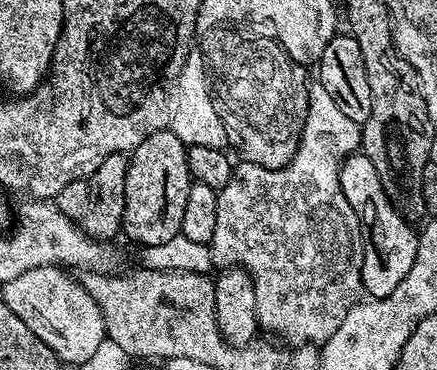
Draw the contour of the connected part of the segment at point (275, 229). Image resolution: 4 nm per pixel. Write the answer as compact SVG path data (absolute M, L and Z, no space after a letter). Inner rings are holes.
M318 86L315 91L307 95L305 103L305 112L302 118L302 127L296 142L295 152L291 156L291 160L281 168L266 168L254 164L253 162L238 162L238 166L232 170L225 186L216 194L215 200L215 223L214 233L210 241L211 261L212 264L219 269L225 267L240 266L244 271L249 273L251 284L254 287L254 297L256 298L257 325L263 328L272 336L277 335L282 342L292 346L322 346L329 337L333 337L338 326L345 321L345 316L349 313L349 309L355 307L363 293L363 282L360 277L360 269L363 265L363 248L364 238L361 219L356 211L348 203L348 199L344 195L344 191L340 187L339 171L342 167L342 161L355 152L360 150L362 146L362 126L351 121L346 117L341 109L337 108L336 102L323 87Z

